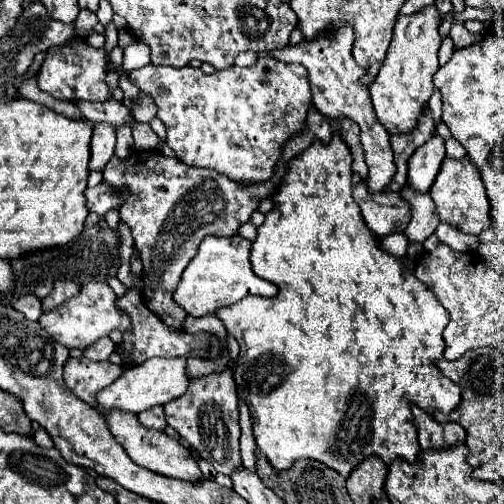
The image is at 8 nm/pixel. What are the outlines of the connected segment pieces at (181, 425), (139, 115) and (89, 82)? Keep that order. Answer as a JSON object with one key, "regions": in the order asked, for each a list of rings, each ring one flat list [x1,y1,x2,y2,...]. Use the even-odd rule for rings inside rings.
{"regions":[[[227,367,221,373,211,373,207,377,197,377,189,381,189,387,185,391,185,395,181,395,179,399,173,401,173,405,165,405,165,415,167,415,167,423,195,449,199,451,201,457,205,457,207,461,211,461,211,465,225,475,231,475,231,471,235,471,237,467,241,467,241,453,239,453,239,411,237,411,237,389,235,389,235,381,233,381,233,373]],[[141,91,141,93,139,93,139,103,131,109,131,115,133,115,137,121,149,123,149,121,157,115,157,105,155,105,155,101,153,101,145,91]],[[73,37,67,43,59,47,51,47,47,51,47,57,39,69,39,87,53,95,55,99,67,99,67,101,109,101,111,91,105,83,105,75,109,71,109,55,105,47,91,47,87,39]]]}

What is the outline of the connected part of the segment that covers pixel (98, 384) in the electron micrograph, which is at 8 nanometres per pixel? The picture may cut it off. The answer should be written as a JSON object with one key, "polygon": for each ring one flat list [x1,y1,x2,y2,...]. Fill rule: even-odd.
{"polygon":[[69,357,65,363,65,373,63,379,67,383,67,387,85,403,89,403,91,407,95,407,95,393,101,391,103,387,111,385,119,375,123,373,123,365,113,365,111,361,91,361,87,357]]}

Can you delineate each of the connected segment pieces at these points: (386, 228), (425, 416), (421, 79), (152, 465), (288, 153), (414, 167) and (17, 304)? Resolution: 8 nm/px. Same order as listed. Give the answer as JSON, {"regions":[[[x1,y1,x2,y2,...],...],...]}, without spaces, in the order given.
{"regions":[[[359,183,353,191,355,201,361,207,361,215,367,227,377,235,391,235,405,231,411,213,409,205,401,197,375,197,365,183]],[[411,405,413,421,419,435,421,449,441,449,451,447,455,443,465,441,465,429,459,423,439,423,429,413,419,409,417,405]],[[429,5,413,15,397,17,397,23,393,29,393,41,387,49,387,57,375,81,369,85,375,113,389,133,403,133,413,129,417,123,417,117,421,115,425,103,429,101,435,89,433,73,439,69,437,51,443,39,439,33,441,21,443,17,435,5]],[[111,411,105,415,107,417,107,425,113,433,113,437,117,439,117,443,123,445,123,449,127,451,127,455,141,467,147,467,159,475,165,477,175,477,175,479,183,479,189,483,199,483,203,481,203,473,197,465,197,461,193,459,191,451,187,447,183,447,179,441,171,439,167,433,159,433,159,431,151,431,145,429,139,421,137,415,131,413,123,413,123,411]],[[313,105,307,111,303,129,291,135,283,145,281,157,273,169,273,177,261,183,235,183,217,171,185,165,177,157,165,157,161,151,133,149,127,159,119,159,117,155,113,155,103,169,103,179,115,187,119,185,131,189,131,195,127,195,127,203,119,209,119,215,121,221,129,225,135,247,141,251,145,281,143,299,147,307,151,307,151,311,155,311,167,325,181,329,187,313,173,301,173,291,181,281,181,273,195,257,203,237,235,235,237,227,249,221,249,215,257,209,257,203,269,197,275,191,277,183,281,183,289,159,305,151,315,139,329,141,331,133,339,133,343,137,353,155,353,173,359,173,361,179,365,179,359,125,347,117,329,119,323,113,319,113]],[[433,133,433,137,417,147,413,157,409,159,409,185,421,193,427,193,439,173,443,159,445,141,439,133]],[[34,294,19,297,13,301,12,306,14,309,23,313,26,319,37,320,42,314,42,301]]]}

